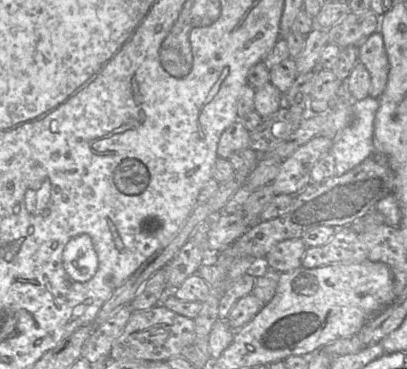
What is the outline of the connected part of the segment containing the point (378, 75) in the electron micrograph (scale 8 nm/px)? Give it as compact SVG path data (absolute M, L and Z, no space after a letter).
M380 32L372 34L359 45L358 62L365 65L371 76L369 96L379 99L386 88L390 68Z

